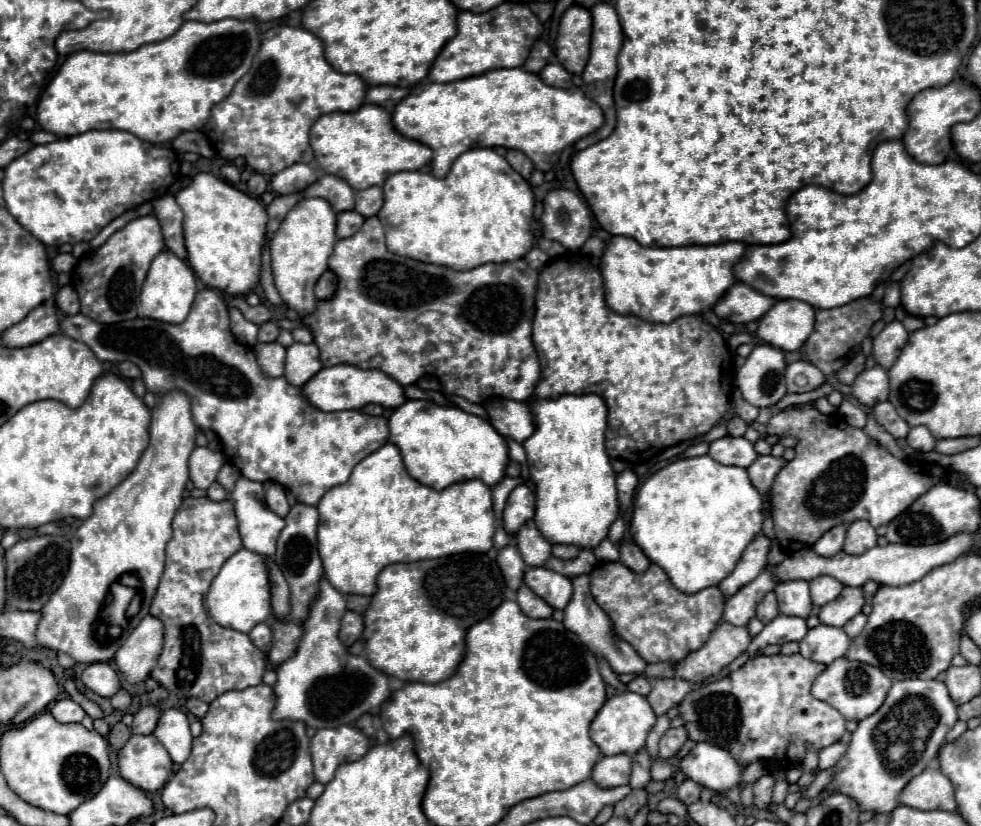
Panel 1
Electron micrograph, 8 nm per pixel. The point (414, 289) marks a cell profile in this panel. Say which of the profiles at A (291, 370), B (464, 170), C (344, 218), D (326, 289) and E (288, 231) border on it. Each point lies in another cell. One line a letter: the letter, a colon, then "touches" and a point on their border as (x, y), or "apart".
A: touches (319, 353)
B: touches (436, 263)
C: touches (355, 232)
D: touches (336, 285)
E: touches (331, 253)

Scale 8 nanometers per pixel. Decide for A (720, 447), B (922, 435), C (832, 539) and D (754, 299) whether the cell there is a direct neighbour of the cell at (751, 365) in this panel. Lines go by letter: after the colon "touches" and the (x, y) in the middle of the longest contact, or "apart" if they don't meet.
A: apart
B: apart
C: apart
D: apart

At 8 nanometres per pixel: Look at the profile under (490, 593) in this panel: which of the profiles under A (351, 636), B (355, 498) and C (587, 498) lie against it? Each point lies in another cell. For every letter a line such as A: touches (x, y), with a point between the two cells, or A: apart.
A: touches (363, 625)
B: touches (422, 559)
C: apart

